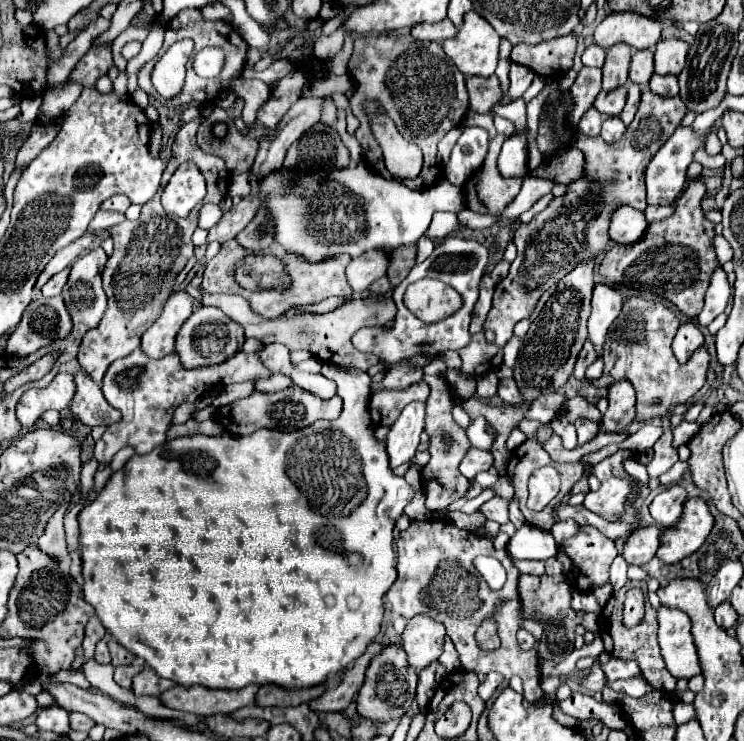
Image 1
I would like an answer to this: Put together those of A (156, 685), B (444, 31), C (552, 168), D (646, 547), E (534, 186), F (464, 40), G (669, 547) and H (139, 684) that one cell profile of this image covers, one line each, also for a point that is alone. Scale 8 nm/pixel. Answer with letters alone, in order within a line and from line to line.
A H
B
C
D
E
F
G

